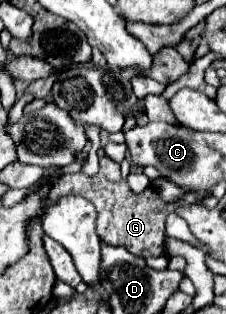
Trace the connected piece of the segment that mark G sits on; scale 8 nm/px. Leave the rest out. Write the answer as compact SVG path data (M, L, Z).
M103 144L97 150L99 154L99 172L95 176L85 176L83 172L77 174L65 174L61 178L57 178L57 182L51 186L49 192L49 200L59 200L61 196L85 196L89 202L93 202L93 206L99 212L99 238L109 244L109 246L123 246L127 248L131 254L141 256L143 250L149 250L153 256L165 256L165 220L169 214L175 212L176 208L183 205L201 204L201 200L197 200L197 196L189 196L183 194L183 198L175 204L175 202L165 202L161 200L161 194L155 188L147 188L141 194L131 192L127 180L121 178L119 172L119 164L113 162L109 156L105 156L103 152Z

